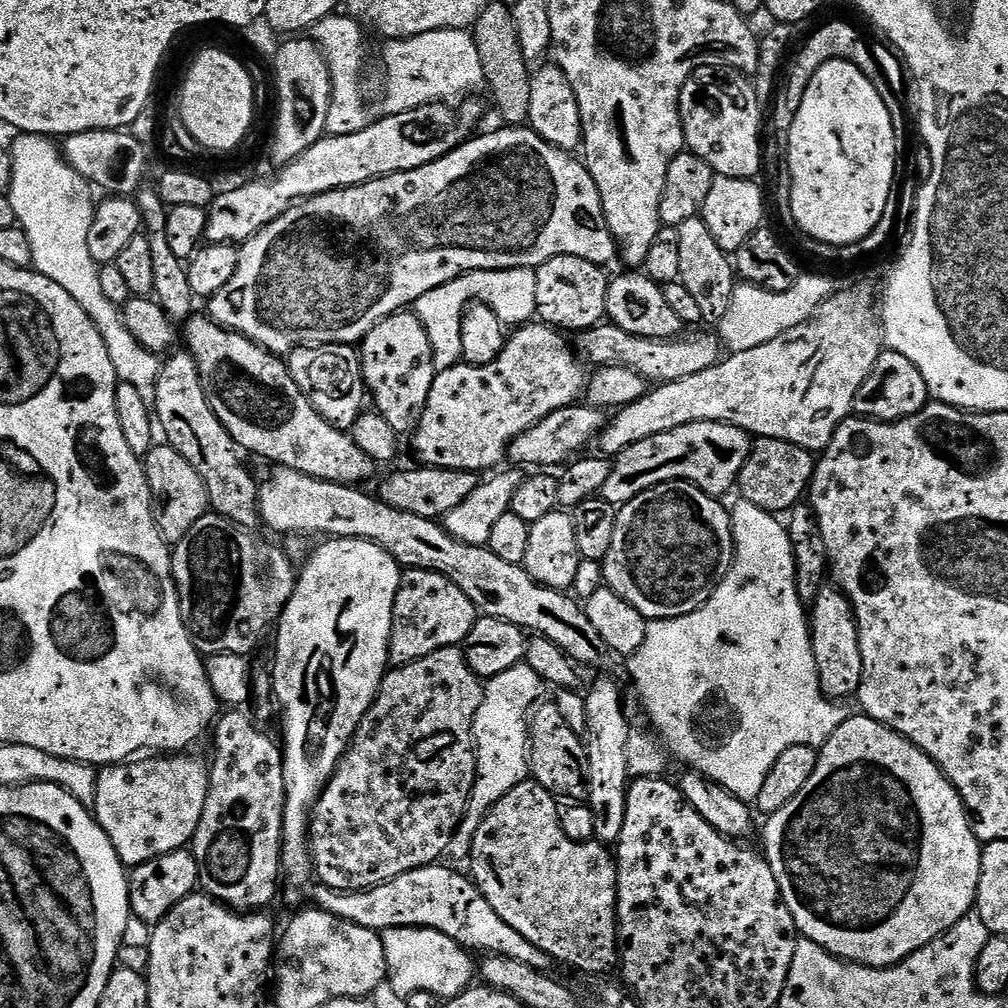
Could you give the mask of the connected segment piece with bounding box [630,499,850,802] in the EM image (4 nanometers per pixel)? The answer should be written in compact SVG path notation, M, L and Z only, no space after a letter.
M743 500L734 509L732 518L732 565L730 570L722 578L722 582L712 591L712 597L708 599L698 610L694 610L685 616L670 618L669 620L654 620L649 623L646 630L646 642L630 658L632 664L632 684L648 711L654 727L660 731L664 744L680 760L688 763L687 767L693 772L699 772L701 776L707 776L718 786L730 790L740 800L755 802L758 798L758 790L762 790L762 782L766 782L766 774L770 774L770 766L778 762L785 750L790 746L806 746L819 749L832 737L834 730L842 726L842 722L848 719L849 709L844 709L843 703L830 700L822 694L822 686L818 682L818 670L816 659L812 649L812 630L810 616L806 611L805 601L800 598L800 591L796 585L796 567L794 566L794 550L788 537L787 527L780 524L773 513L754 506L754 502Z

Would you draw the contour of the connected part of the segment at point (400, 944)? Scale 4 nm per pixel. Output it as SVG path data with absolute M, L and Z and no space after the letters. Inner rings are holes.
M395 928L394 930L386 930L382 933L384 938L384 949L386 950L386 966L388 967L388 978L386 981L387 987L392 987L394 991L397 992L401 998L407 998L418 994L419 992L428 992L431 996L437 998L451 998L460 995L460 993L465 992L468 987L473 983L474 980L474 960L470 957L469 949L463 948L460 943L454 938L450 938L446 934L442 934L438 930L430 930L429 928Z

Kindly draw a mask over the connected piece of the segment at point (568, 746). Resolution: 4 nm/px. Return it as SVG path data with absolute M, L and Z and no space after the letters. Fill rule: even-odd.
M554 702L541 703L530 716L530 776L561 801L587 801L590 794L590 762L581 733L570 730Z

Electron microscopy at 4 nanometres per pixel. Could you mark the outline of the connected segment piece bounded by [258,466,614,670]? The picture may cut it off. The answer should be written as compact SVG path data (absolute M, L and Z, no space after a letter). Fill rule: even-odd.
M279 466L271 470L258 491L261 521L274 531L303 534L308 538L372 540L381 544L405 569L425 568L450 578L483 615L502 618L529 633L545 636L577 665L596 663L600 670L608 670L614 661L610 646L602 642L602 634L594 630L584 613L583 603L568 596L572 594L567 591L542 586L530 578L523 566L505 562L486 546L458 542L458 538L445 530L443 523L406 510L394 510L394 506L386 506L379 495L360 492L364 490L359 487L332 484Z

